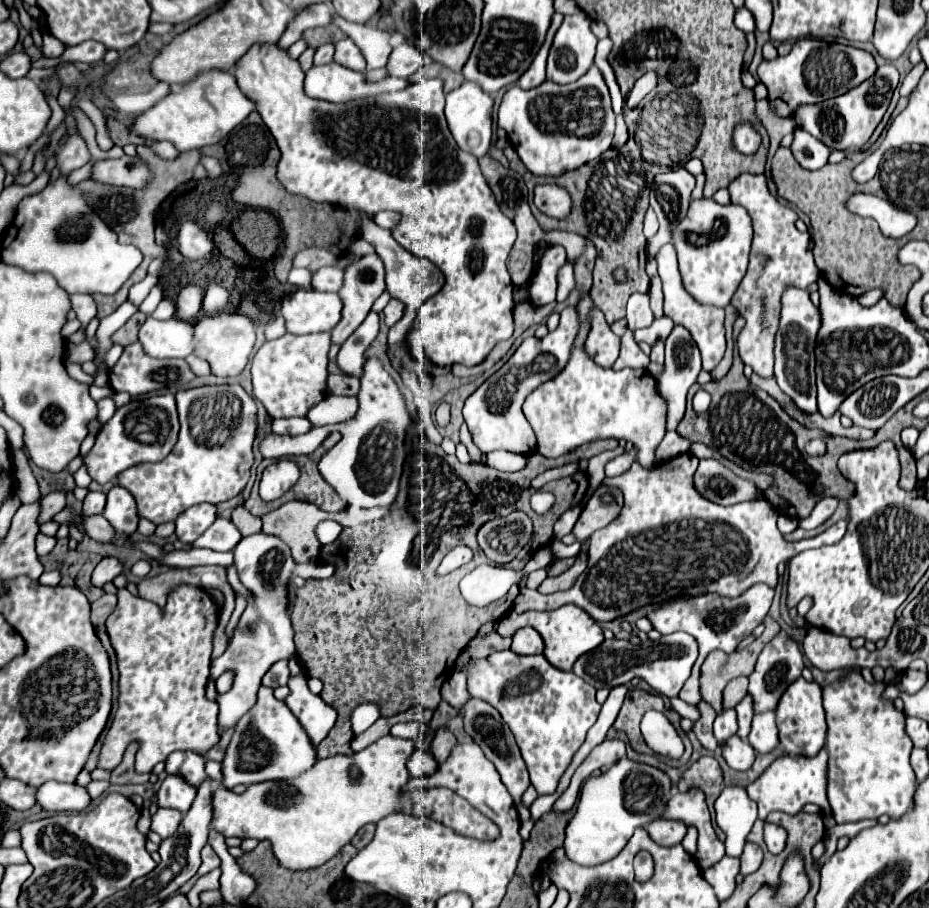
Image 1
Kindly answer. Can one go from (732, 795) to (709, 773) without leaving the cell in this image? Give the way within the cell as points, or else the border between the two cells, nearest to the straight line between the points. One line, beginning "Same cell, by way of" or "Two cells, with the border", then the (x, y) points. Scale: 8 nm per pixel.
Two cells, with the border (724, 785), (721, 795), (715, 802), (717, 826), (727, 836), (724, 842)

